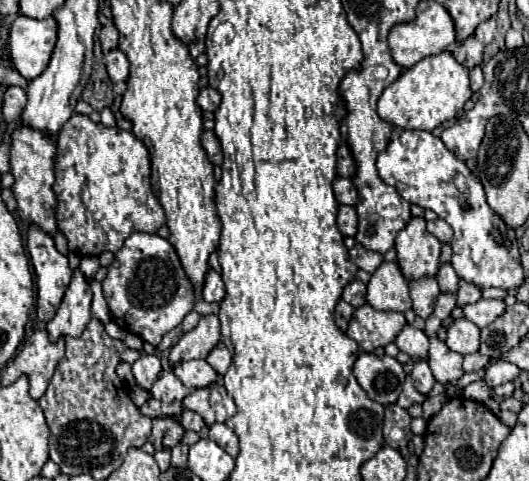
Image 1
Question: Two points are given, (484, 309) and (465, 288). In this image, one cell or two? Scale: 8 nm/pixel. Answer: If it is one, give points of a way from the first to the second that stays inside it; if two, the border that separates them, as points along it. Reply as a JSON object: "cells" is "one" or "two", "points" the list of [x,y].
{"cells":"two","points":[[461,307],[463,307],[465,304],[478,302],[482,297]]}

